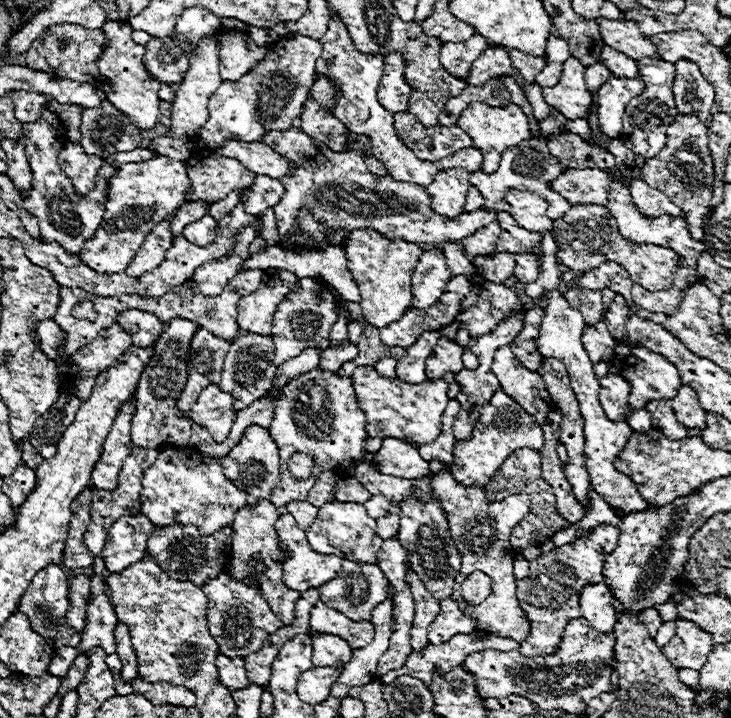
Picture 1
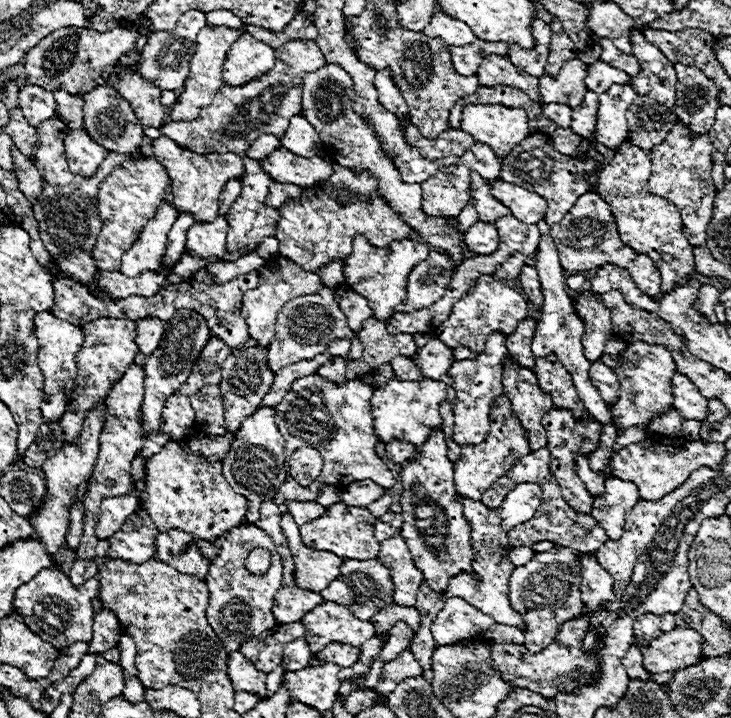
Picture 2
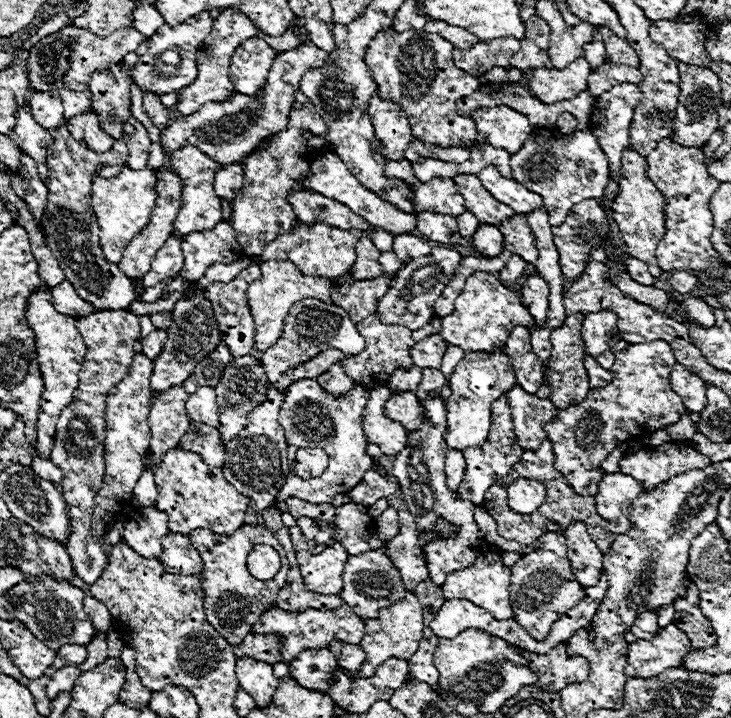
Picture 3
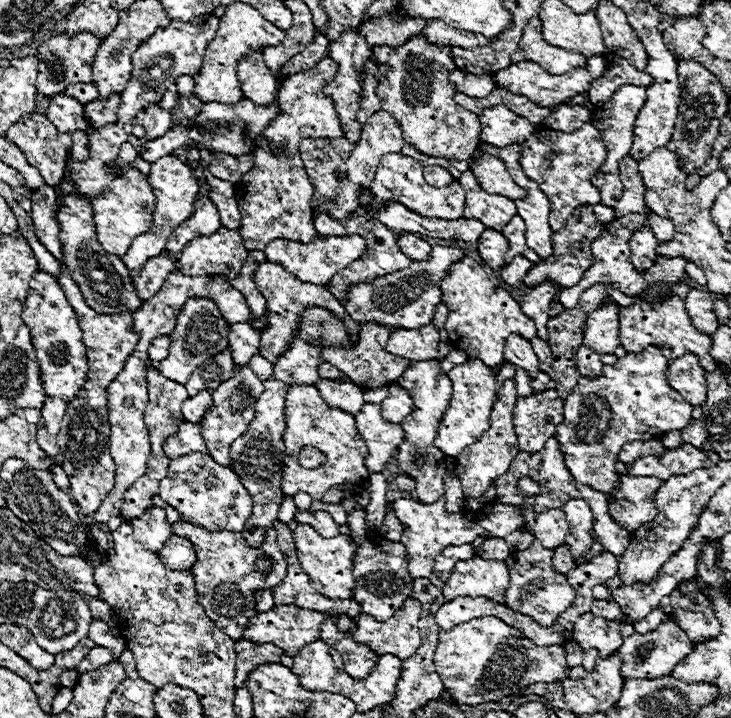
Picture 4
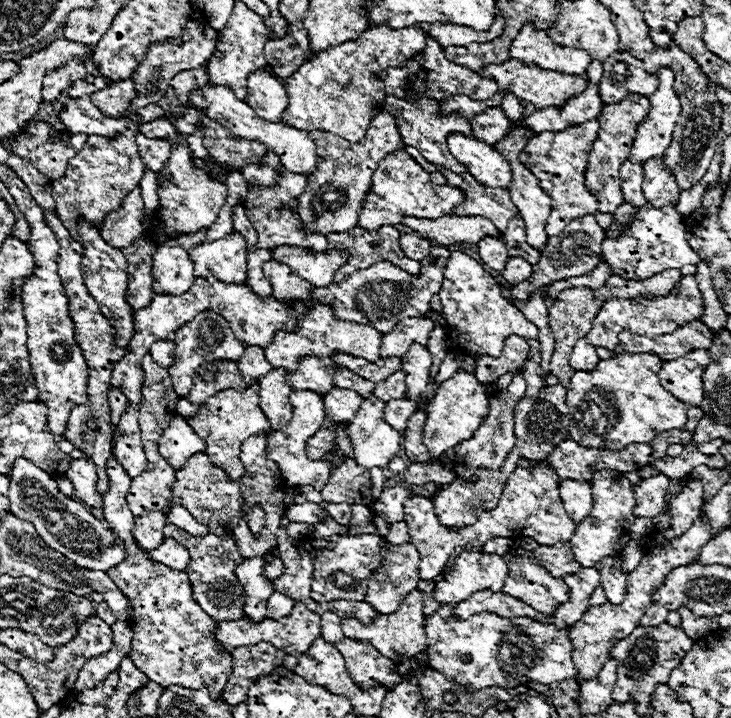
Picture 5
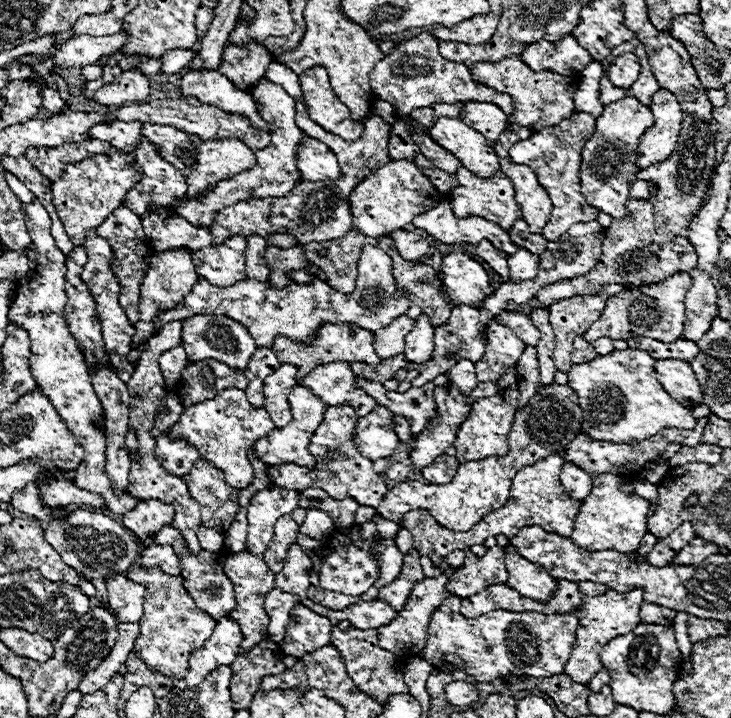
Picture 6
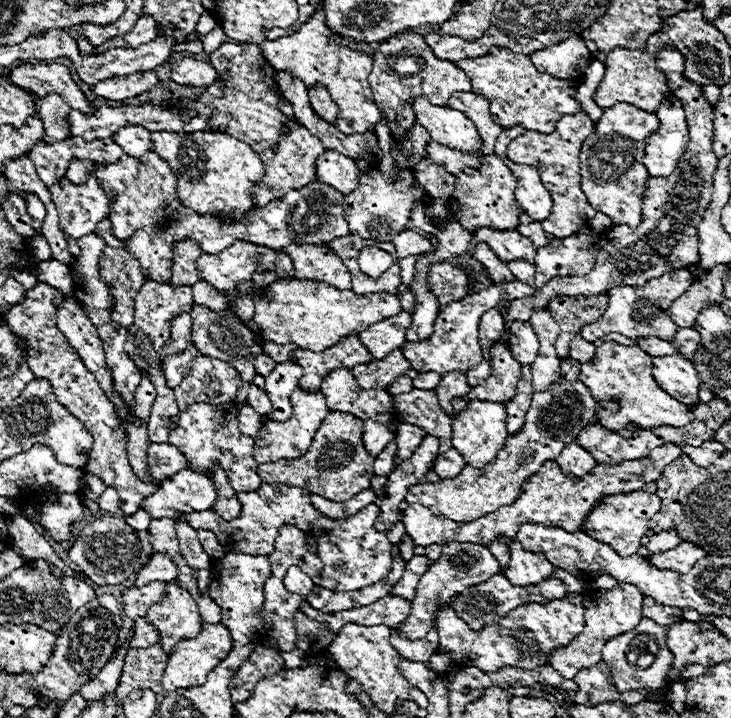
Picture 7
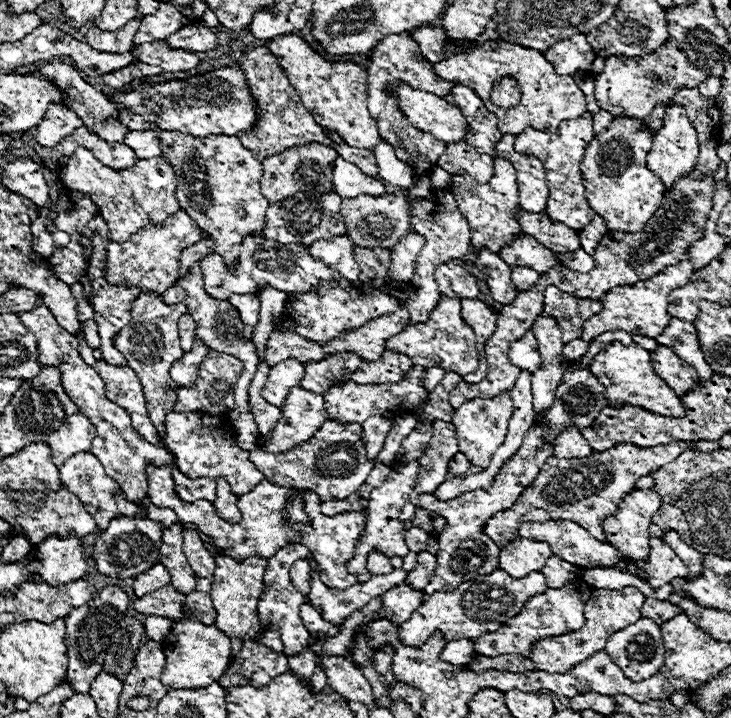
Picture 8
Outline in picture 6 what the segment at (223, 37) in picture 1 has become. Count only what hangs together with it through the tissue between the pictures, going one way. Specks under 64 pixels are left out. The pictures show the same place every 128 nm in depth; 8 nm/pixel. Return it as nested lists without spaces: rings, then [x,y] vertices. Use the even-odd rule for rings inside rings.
[[[260,78],[250,94],[252,94],[254,102],[258,104],[262,118],[268,120],[268,124],[272,124],[272,128],[276,128],[276,132],[272,134],[272,142],[268,144],[268,148],[256,152],[256,164],[250,170],[240,172],[234,178],[222,180],[220,184],[216,184],[212,190],[204,192],[202,196],[194,196],[194,198],[184,196],[174,204],[174,212],[178,216],[182,216],[186,222],[190,222],[192,226],[210,226],[222,208],[232,206],[242,200],[286,196],[298,182],[302,182],[300,172],[296,172],[296,148],[300,144],[302,130],[294,122],[294,114],[296,114],[294,98],[288,96],[278,84],[270,82],[268,78]]]

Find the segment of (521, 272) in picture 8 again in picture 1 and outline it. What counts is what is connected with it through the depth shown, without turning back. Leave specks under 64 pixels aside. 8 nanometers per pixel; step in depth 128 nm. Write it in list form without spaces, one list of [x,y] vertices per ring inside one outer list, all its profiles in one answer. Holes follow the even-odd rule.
[[[500,252],[494,256],[474,256],[472,264],[478,268],[484,282],[504,282],[514,272],[514,254]]]

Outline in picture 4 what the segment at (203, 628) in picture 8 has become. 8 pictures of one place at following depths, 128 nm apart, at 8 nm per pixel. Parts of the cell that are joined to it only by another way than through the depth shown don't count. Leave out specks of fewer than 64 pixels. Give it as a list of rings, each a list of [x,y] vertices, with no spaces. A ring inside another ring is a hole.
[[[274,606],[268,612],[262,612],[262,614],[258,612],[256,616],[252,616],[252,620],[244,632],[244,638],[252,640],[256,644],[268,644],[268,642],[276,644],[278,648],[284,650],[286,656],[296,656],[296,652],[302,646],[320,640],[320,626],[322,626],[324,618],[328,618],[328,614],[314,612],[314,610],[302,610],[296,606]]]

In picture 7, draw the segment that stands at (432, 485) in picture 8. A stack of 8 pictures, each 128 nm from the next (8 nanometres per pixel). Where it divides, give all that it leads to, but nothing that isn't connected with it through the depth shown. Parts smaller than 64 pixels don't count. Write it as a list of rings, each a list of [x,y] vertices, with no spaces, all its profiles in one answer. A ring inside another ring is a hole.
[[[410,390],[406,394],[396,394],[392,398],[394,408],[400,410],[402,414],[402,422],[414,424],[422,430],[426,430],[428,434],[436,436],[440,442],[438,455],[452,448],[450,440],[452,440],[452,420],[463,410],[468,401],[463,397],[453,398],[451,404],[453,406],[454,415],[448,416],[438,402],[436,390]]]

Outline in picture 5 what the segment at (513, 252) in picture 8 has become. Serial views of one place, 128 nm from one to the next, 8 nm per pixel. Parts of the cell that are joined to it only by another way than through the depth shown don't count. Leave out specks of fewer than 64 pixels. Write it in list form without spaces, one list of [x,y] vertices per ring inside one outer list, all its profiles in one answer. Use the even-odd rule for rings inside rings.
[[[402,216],[402,224],[418,232],[428,240],[436,240],[442,246],[468,242],[478,244],[484,236],[498,236],[494,224],[484,220],[482,216],[442,216],[442,218],[416,218],[416,216]]]

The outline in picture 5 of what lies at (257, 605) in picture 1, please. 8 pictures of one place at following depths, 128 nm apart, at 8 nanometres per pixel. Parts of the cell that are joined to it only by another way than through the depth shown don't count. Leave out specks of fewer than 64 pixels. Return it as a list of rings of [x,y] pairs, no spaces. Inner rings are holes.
[[[174,524],[164,526],[164,536],[166,538],[176,536],[176,540],[180,540],[180,544],[184,544],[184,548],[190,550],[190,564],[188,564],[186,572],[192,580],[194,600],[204,608],[204,612],[208,612],[208,616],[212,616],[212,620],[216,620],[216,622],[242,620],[246,616],[244,614],[246,594],[234,574],[234,568],[244,562],[244,556],[238,552],[236,540],[230,534],[228,536],[216,536],[216,534],[192,536]],[[274,548],[272,554],[274,554],[274,560],[272,560],[272,562],[266,562],[266,560],[264,560],[264,576],[266,576],[268,580],[274,580],[276,576],[280,576],[280,574],[284,572],[284,564],[282,564],[282,560],[280,560],[278,550]],[[224,564],[226,564],[226,568],[224,568]]]

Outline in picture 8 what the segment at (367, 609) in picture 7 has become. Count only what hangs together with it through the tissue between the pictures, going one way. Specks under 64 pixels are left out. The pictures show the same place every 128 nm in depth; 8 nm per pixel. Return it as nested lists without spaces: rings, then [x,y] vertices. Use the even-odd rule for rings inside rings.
[[[400,584],[400,588],[392,588],[392,592],[384,592],[382,608],[376,612],[374,618],[386,618],[394,624],[402,624],[420,606],[422,606],[422,592],[408,588],[408,584]],[[302,604],[302,608],[300,608],[300,614],[302,614],[302,620],[304,620],[304,626],[308,628],[308,632],[310,634],[316,634],[316,632],[320,632],[320,634],[324,634],[324,636],[328,636],[328,638],[332,638],[332,636],[338,636],[340,634],[340,630],[342,630],[342,624],[340,626],[334,626],[334,624],[330,624],[330,622],[326,622],[310,604]]]

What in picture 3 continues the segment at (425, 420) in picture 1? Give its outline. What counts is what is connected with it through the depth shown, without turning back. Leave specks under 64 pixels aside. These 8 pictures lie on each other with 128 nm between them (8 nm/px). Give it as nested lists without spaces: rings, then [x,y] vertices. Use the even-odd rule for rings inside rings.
[[[406,390],[400,394],[390,394],[390,398],[384,404],[384,412],[390,420],[402,424],[408,434],[422,428],[424,406],[420,404],[420,398],[412,390]]]

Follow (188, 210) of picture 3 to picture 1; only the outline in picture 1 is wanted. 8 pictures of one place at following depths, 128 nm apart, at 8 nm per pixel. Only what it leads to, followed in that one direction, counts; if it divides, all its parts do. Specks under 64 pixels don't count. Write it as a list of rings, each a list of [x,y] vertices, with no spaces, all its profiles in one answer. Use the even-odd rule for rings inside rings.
[[[216,154],[190,156],[184,160],[184,166],[192,180],[188,200],[204,200],[208,204],[224,200],[232,190],[246,188],[256,178],[256,174],[246,170],[238,160]]]

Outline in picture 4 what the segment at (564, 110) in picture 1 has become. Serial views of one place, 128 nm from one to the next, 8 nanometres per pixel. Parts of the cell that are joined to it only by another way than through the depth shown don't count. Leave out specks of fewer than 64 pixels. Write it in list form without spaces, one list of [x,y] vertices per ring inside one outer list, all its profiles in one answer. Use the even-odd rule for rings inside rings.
[[[518,62],[518,64],[512,64],[500,72],[494,72],[492,78],[496,80],[496,84],[500,84],[502,88],[508,88],[510,92],[516,92],[516,94],[524,94],[528,96],[534,104],[540,104],[544,108],[554,108],[558,104],[562,104],[566,98],[572,98],[576,94],[586,94],[590,84],[592,84],[592,78],[588,74],[586,68],[582,66],[576,66],[572,68],[568,74],[560,74],[560,76],[554,76],[554,74],[548,74],[542,66],[538,66],[536,62]]]

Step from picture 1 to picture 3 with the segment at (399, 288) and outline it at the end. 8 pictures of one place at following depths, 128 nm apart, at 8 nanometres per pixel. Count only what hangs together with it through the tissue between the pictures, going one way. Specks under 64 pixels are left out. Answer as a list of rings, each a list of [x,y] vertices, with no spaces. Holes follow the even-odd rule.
[[[398,234],[394,236],[394,248],[392,252],[396,254],[396,258],[402,264],[408,264],[412,258],[420,258],[420,256],[428,256],[432,252],[428,240],[412,236],[412,234]],[[360,238],[360,242],[356,244],[356,262],[348,270],[348,274],[354,280],[374,280],[378,276],[384,276],[384,270],[378,262],[378,256],[380,256],[380,252],[372,244],[372,240]]]

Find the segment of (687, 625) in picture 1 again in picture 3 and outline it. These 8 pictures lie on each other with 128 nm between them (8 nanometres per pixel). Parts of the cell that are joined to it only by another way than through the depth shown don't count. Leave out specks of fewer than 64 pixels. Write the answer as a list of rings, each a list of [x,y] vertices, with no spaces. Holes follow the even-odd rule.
[[[668,624],[652,640],[636,640],[628,646],[626,672],[634,678],[652,678],[680,666],[688,652],[692,652],[690,638],[674,624]]]

